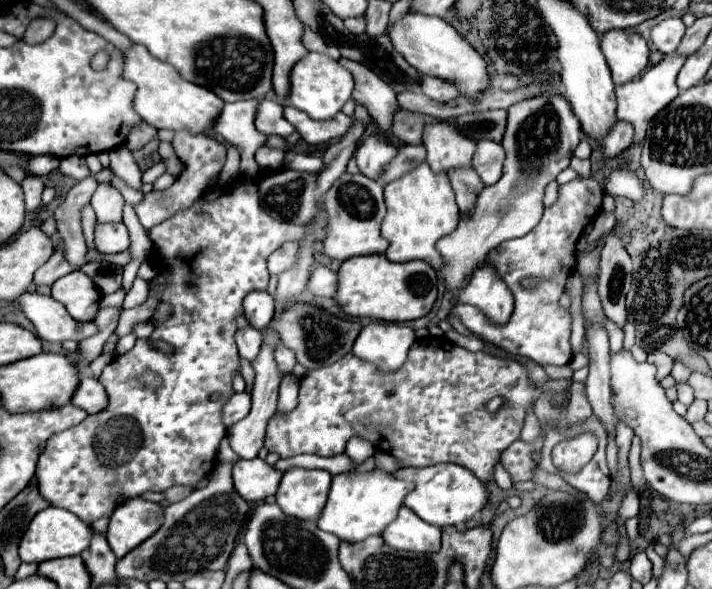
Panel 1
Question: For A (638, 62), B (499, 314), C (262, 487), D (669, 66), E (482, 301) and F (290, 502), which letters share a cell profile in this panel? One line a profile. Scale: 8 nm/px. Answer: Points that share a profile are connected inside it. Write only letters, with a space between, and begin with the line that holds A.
A
B E
C
D
F

